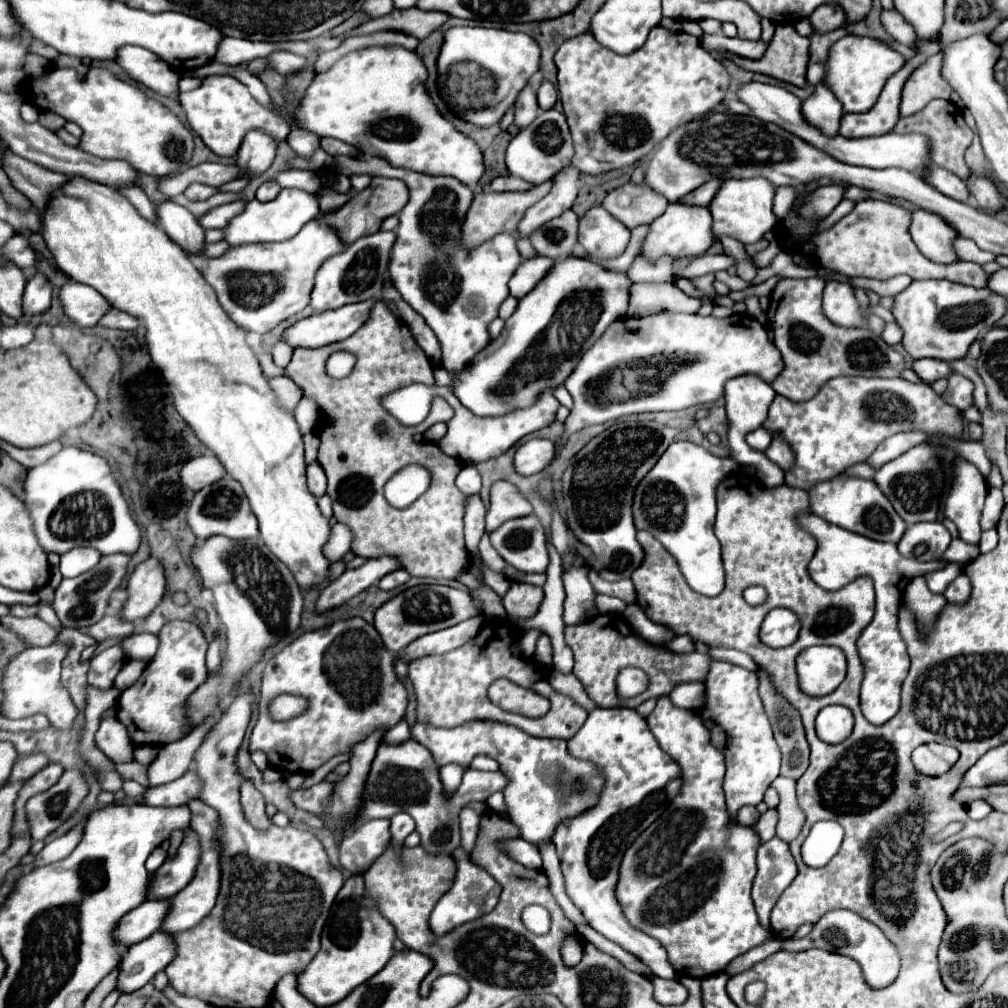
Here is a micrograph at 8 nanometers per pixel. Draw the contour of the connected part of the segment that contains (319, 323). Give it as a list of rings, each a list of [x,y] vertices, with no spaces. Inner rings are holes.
[[[363,301],[363,303],[339,307],[337,311],[315,313],[285,329],[281,341],[293,349],[297,347],[315,349],[315,347],[343,341],[367,321],[373,305],[375,301]]]

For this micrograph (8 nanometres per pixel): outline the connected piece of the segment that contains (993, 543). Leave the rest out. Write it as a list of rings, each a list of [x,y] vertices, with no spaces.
[[[990,529],[981,534],[981,554],[992,551],[998,544],[999,536],[997,530]]]

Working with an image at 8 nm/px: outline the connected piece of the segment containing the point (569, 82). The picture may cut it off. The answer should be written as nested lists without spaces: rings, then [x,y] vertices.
[[[659,25],[649,31],[645,45],[629,55],[617,55],[615,51],[601,47],[601,43],[593,39],[593,33],[587,31],[585,35],[577,35],[577,39],[569,39],[569,43],[559,47],[555,65],[559,69],[559,95],[573,135],[573,147],[577,151],[577,169],[593,177],[635,165],[639,159],[649,155],[679,123],[687,123],[689,119],[709,113],[729,89],[729,75],[725,67],[701,47],[697,37],[683,31],[671,33]]]

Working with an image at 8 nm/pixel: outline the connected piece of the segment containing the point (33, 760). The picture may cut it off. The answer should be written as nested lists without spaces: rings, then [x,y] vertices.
[[[29,755],[23,759],[17,759],[17,763],[13,765],[13,771],[7,779],[7,783],[15,783],[15,781],[25,781],[29,777],[33,777],[41,767],[45,767],[49,763],[49,759],[45,755]]]

